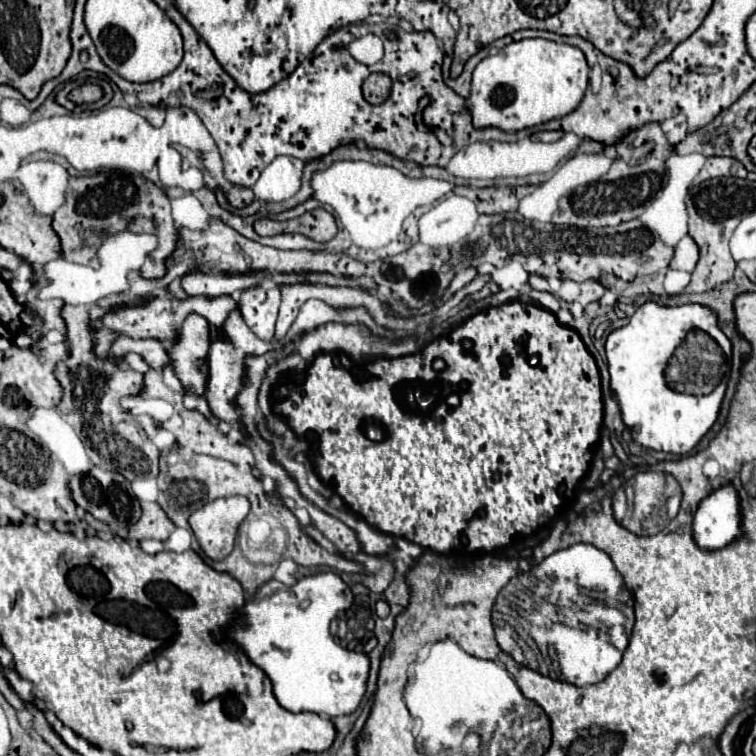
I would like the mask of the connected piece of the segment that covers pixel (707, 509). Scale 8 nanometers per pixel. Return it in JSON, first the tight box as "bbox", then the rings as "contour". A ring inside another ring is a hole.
{"bbox":[694,486,740,550],"contour":[[[722,486],[704,498],[694,514],[694,540],[704,550],[718,550],[740,534],[740,498],[734,486]]]}

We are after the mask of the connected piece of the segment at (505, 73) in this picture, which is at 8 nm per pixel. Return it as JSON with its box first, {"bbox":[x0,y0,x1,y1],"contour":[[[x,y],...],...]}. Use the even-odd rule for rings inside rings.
{"bbox":[470,38,588,132],"contour":[[[544,38],[512,42],[486,56],[472,74],[470,114],[474,128],[500,128],[504,132],[524,130],[572,112],[588,86],[588,62],[576,46]]]}

